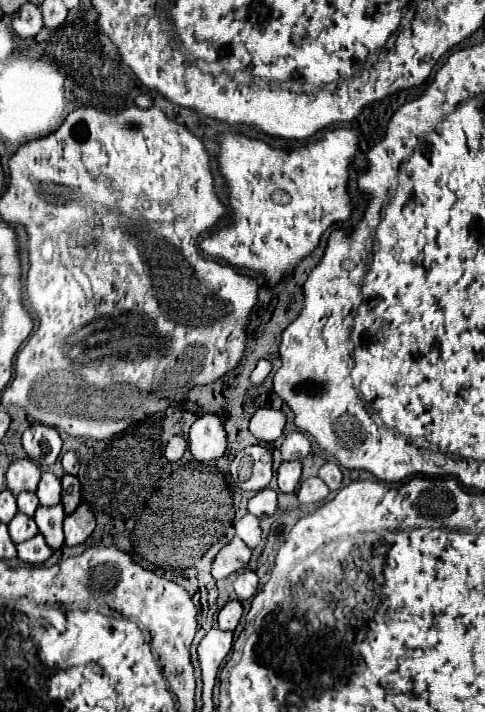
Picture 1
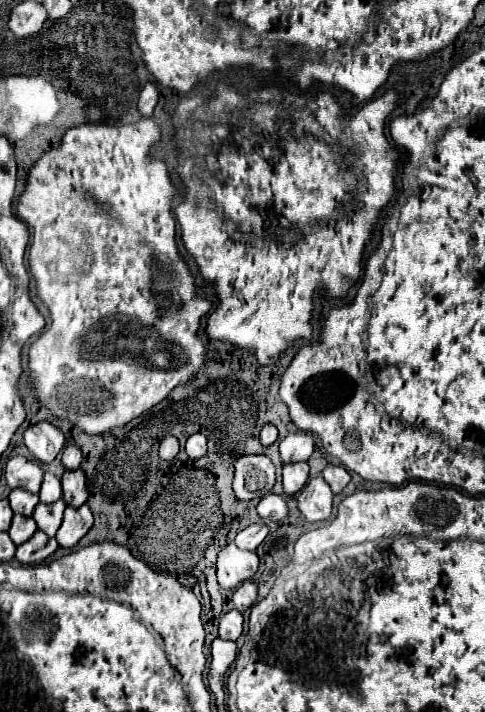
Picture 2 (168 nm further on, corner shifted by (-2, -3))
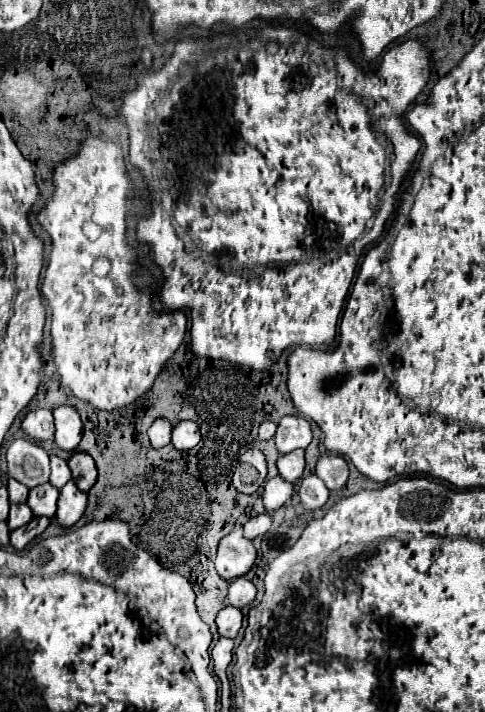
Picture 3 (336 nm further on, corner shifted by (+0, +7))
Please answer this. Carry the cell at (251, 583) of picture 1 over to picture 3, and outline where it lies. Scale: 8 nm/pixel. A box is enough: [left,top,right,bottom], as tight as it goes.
[228,576,256,608]

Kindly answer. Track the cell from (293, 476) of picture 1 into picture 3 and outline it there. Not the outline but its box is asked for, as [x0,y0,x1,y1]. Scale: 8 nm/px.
[278,450,304,482]

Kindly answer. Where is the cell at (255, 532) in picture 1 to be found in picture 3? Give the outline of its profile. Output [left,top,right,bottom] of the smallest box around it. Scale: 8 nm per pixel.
[244,514,272,540]

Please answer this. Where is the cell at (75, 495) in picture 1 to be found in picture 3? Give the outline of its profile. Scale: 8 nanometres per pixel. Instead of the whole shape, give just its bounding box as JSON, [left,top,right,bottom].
[68,452,98,492]

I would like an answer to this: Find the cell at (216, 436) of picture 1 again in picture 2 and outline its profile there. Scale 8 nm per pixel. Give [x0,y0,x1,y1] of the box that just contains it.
[184,432,208,458]

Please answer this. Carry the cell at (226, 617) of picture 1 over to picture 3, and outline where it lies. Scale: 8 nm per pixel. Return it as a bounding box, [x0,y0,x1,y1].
[216,606,242,638]

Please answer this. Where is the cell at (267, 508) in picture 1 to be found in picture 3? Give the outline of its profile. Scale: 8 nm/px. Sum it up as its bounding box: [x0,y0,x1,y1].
[262,476,294,512]

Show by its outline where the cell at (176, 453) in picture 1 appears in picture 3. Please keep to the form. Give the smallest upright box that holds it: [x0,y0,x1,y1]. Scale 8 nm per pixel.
[148,418,172,448]

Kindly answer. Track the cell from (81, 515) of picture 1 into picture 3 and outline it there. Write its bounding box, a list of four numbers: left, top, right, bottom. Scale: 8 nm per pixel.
[58,480,86,528]

